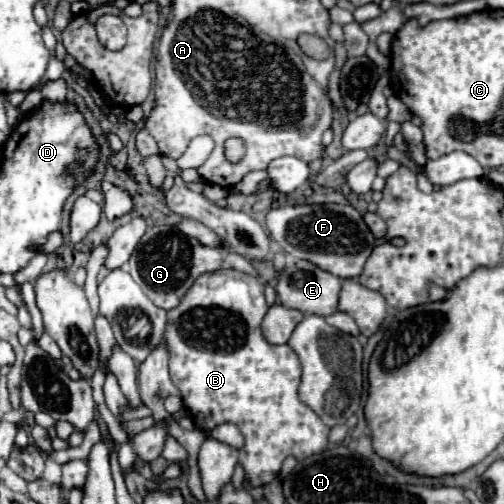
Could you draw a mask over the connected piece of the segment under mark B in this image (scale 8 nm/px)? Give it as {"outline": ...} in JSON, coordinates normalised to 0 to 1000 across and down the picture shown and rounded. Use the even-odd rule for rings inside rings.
{"outline":[[[429,536],[393,548],[361,599],[345,615],[333,615],[333,647],[325,663],[337,706],[337,746],[345,766],[357,774],[365,802],[373,806],[373,825],[401,857],[421,857],[444,837],[476,849],[484,865],[484,889],[476,889],[472,921],[484,929],[484,952],[500,964],[536,960],[556,940],[560,917],[571,905],[603,913],[619,901],[643,897],[655,861],[655,849],[643,845],[643,837],[635,837],[635,829],[591,790],[599,726],[587,698],[571,683],[544,687],[524,675],[516,643],[528,627],[528,615],[524,563],[516,552],[472,536]]]}

